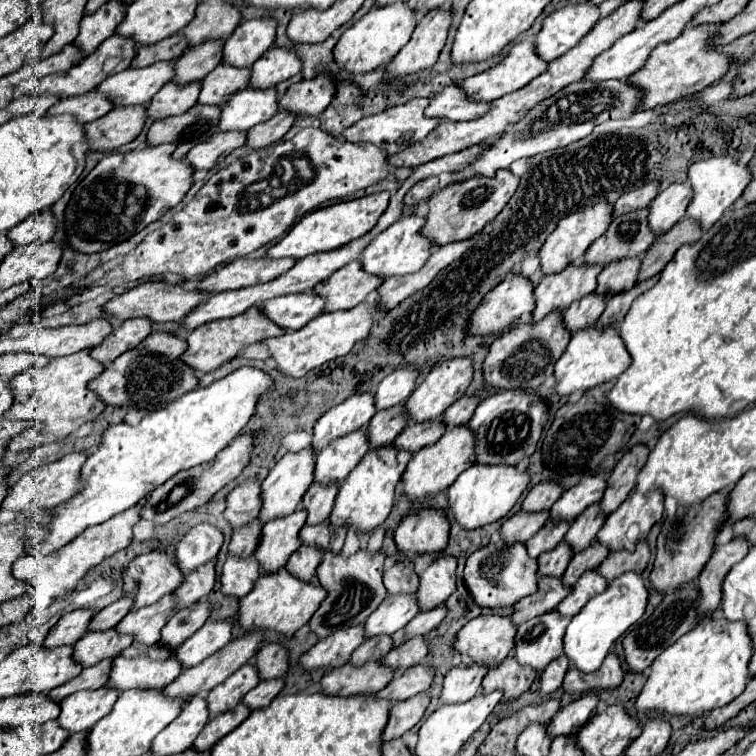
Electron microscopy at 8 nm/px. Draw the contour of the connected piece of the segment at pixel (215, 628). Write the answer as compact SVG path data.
M226 621L206 623L174 651L174 657L178 659L182 669L194 667L204 659L208 659L212 653L220 651L230 641L232 637L230 631L232 631L232 625Z

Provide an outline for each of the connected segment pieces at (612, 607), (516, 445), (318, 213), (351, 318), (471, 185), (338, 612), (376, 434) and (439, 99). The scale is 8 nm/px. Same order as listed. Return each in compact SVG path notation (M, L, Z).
M624 573L620 577L616 577L604 593L596 595L594 599L590 599L582 611L578 615L572 617L570 625L566 627L564 633L564 655L570 661L570 667L582 671L582 673L592 673L596 671L604 657L610 653L610 647L614 645L614 641L632 625L636 623L646 607L648 601L648 591L644 581L640 579L638 573Z
M504 391L486 397L476 407L468 429L476 435L476 463L480 465L520 465L524 457L530 457L542 437L542 429L548 421L548 407L536 395L524 391Z
M380 191L380 193L374 193L374 195L366 195L366 197L358 197L358 199L350 199L350 201L340 201L340 203L328 205L328 207L320 207L316 211L310 211L306 217L300 219L300 223L296 223L288 231L288 235L282 241L278 241L276 245L270 247L268 257L302 259L302 257L318 253L318 251L332 251L336 247L342 247L348 241L368 233L378 223L380 215L386 211L389 202L389 192Z
M380 299L372 301L362 301L354 309L346 311L332 311L332 313L322 313L308 325L304 325L298 331L288 331L280 337L268 339L266 345L270 347L270 355L276 361L278 369L288 375L288 377L304 377L310 369L316 369L324 365L330 359L348 355L350 349L358 343L364 341L370 335L370 329L378 317L386 317L388 309L382 305Z
M502 169L494 177L472 177L470 181L458 181L458 185L446 185L438 189L428 201L430 211L428 211L428 219L422 229L422 235L430 237L436 245L470 239L472 235L480 233L486 227L486 223L496 219L496 215L516 193L518 179L520 177L516 177L508 169Z
M358 551L346 559L334 553L324 553L322 563L316 569L316 575L318 575L320 585L326 589L326 597L308 621L310 631L316 633L318 639L326 639L330 633L336 633L340 627L350 629L354 625L364 623L368 615L386 597L386 589L382 585L382 567L384 567L382 551L378 553Z
M396 405L392 409L376 413L370 419L370 423L368 423L368 443L370 443L370 449L386 447L386 445L390 445L398 437L398 433L408 423L408 419L406 419L406 415L402 411L404 411L404 407Z
M450 85L448 89L436 93L432 97L432 103L426 109L428 117L444 117L450 121L470 121L482 117L482 113L490 111L490 101L470 101L466 93L462 93L456 85Z

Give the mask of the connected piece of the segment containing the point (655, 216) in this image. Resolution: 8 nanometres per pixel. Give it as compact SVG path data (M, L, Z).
M672 183L662 189L648 207L648 225L656 235L668 231L684 213L690 203L692 189L688 183Z

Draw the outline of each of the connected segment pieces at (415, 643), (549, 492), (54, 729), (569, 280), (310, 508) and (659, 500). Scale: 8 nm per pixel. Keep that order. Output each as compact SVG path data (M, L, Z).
M414 637L410 641L406 641L406 645L400 645L396 649L392 649L384 659L382 659L382 665L398 671L406 671L414 665L418 665L428 653L428 645L426 645L426 639L424 637Z
M542 481L536 487L530 489L530 493L526 495L526 499L522 501L522 509L524 513L538 513L538 511L548 511L556 499L562 495L562 487L554 481Z
M56 721L44 723L42 727L38 727L38 733L40 733L42 745L44 745L44 755L58 751L68 741L68 737L70 737L70 733L66 729L58 727Z
M572 263L556 275L544 275L540 285L534 289L536 305L532 311L532 321L538 323L552 311L566 311L570 303L594 293L600 271L600 265Z
M314 485L306 491L306 495L302 497L302 505L308 513L306 525L318 525L328 519L336 493L338 493L338 487L334 489L334 487L320 487L320 485Z
M658 491L632 493L612 515L606 517L596 541L614 551L634 551L636 543L626 539L626 531L632 523L640 525L640 541L648 537L648 531L660 521L664 511L664 497Z

